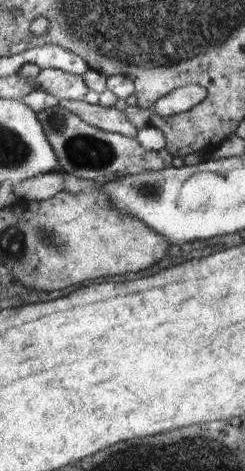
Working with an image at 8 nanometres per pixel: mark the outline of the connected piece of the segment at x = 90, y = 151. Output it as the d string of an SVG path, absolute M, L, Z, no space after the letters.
M63 106L39 112L39 121L54 147L63 171L82 180L100 180L107 176L126 171L161 171L171 164L176 164L167 148L154 152L145 149L136 138L130 138L115 132L106 132L84 122L78 115Z

